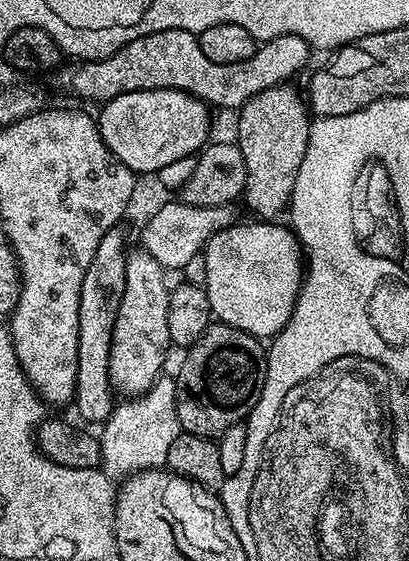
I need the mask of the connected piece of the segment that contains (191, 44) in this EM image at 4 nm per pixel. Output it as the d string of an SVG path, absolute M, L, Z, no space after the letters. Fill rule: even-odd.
M158 30L158 34L146 34L142 38L134 38L126 46L122 46L113 56L104 60L85 60L77 63L77 68L65 67L59 73L60 80L76 96L84 100L100 100L107 102L118 98L118 94L130 94L134 90L182 90L197 96L205 104L216 108L232 108L239 110L254 94L262 94L262 90L270 90L274 86L291 81L308 64L310 45L294 34L279 36L273 40L265 40L256 49L256 53L246 62L210 62L206 54L202 54L199 35L186 30Z

